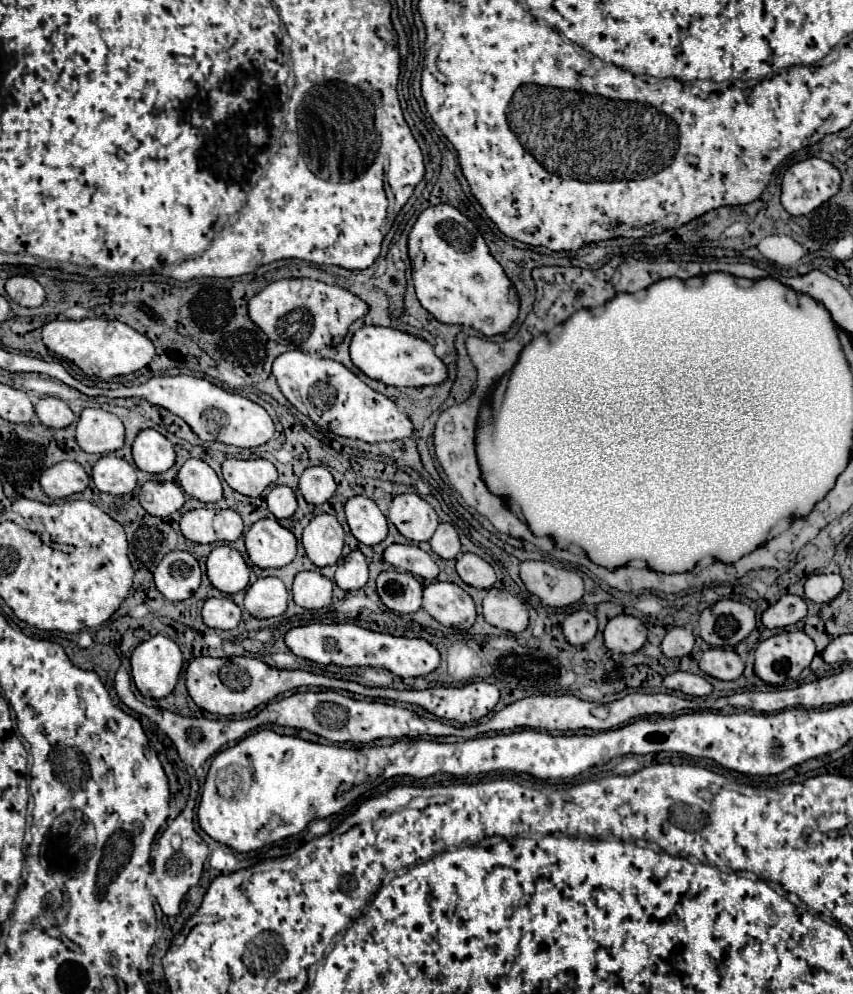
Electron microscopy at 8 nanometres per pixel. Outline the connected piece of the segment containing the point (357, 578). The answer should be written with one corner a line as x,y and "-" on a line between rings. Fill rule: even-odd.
351,551
347,557
343,557
337,563
335,583
343,591
357,591
357,589
361,589
367,583
367,577
369,577
369,569
367,569
365,555
361,551

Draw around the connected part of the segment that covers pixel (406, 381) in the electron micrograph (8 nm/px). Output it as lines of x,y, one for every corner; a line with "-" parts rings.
365,325
359,331
355,331
351,341
351,361
367,377
383,381
393,387
441,385
449,377
445,363
435,355
433,345
429,341
391,327

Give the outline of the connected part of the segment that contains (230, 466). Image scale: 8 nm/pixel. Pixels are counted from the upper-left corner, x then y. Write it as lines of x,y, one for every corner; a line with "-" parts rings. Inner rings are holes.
225,459
223,479
233,491
259,497
277,479
277,469
267,459

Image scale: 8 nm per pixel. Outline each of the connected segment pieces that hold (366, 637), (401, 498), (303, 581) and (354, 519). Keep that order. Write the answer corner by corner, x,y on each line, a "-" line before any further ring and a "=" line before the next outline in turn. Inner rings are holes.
311,623
311,625
293,627
285,633
285,645
297,657
305,657
321,665
335,663
339,667
361,667
361,665
383,667
403,679
427,675
433,669
437,669
441,663
441,655
437,647
433,647
425,639
419,639
419,637
409,639
409,637
395,637
389,633
375,633
353,623
331,623
331,625
=
401,493
391,501
389,521
409,541
429,541
439,525
435,509
415,493
=
301,571
293,581
293,599
305,609
321,609
331,603
333,583
319,571
=
351,497
345,503
345,515
351,533
365,545
377,545
387,537
387,519
377,503
367,497

